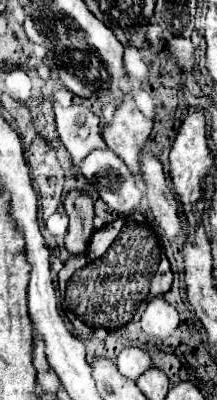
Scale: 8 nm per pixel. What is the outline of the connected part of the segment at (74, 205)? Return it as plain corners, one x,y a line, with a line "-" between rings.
71,190
63,204
69,216
65,248
71,254
85,252
93,234
93,198
83,190

